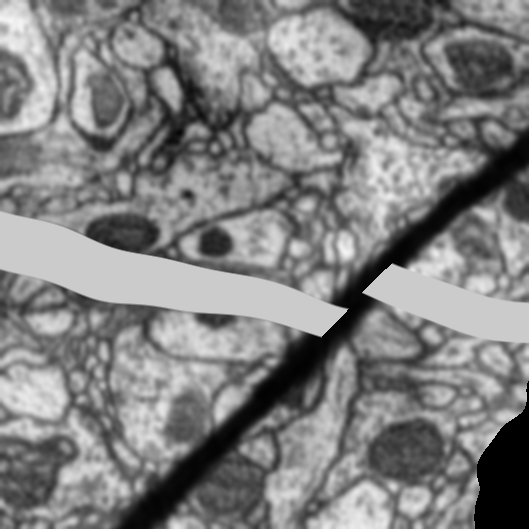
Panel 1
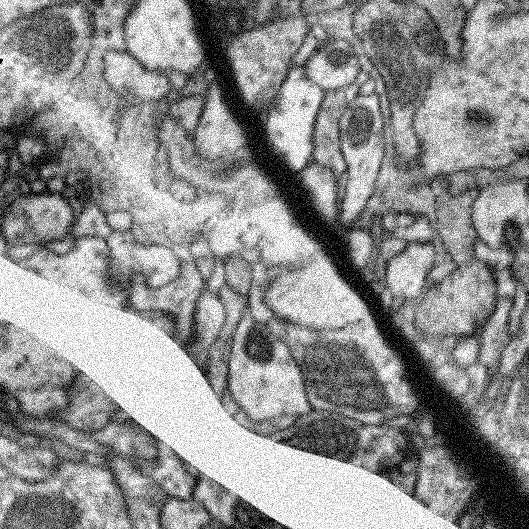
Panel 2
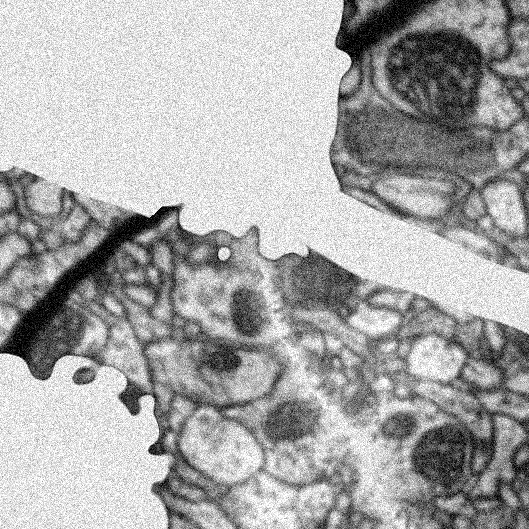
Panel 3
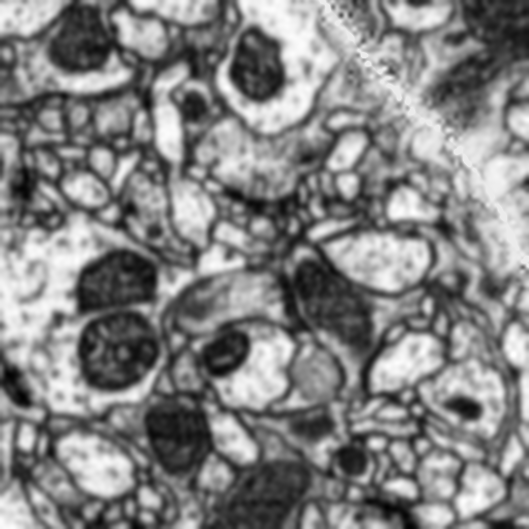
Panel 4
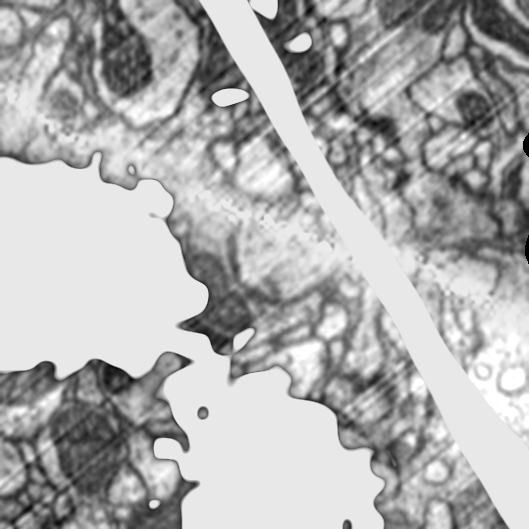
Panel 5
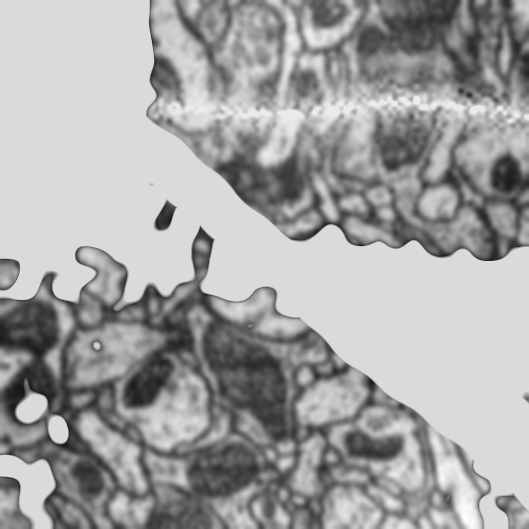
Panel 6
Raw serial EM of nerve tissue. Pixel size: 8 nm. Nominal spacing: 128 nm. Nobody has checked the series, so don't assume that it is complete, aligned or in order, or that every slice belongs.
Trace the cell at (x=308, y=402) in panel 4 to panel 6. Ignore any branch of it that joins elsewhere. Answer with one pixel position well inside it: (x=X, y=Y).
(x=222, y=424)

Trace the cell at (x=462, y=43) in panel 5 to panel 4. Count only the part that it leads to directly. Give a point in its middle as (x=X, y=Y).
(x=526, y=91)

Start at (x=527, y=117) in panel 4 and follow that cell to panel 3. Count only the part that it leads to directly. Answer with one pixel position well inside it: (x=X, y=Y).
(x=503, y=199)

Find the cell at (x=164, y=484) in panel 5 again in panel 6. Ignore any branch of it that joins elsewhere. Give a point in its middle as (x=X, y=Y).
(x=124, y=458)

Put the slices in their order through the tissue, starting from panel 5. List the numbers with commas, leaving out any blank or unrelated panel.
5, 4, 6, 2, 1, 3

